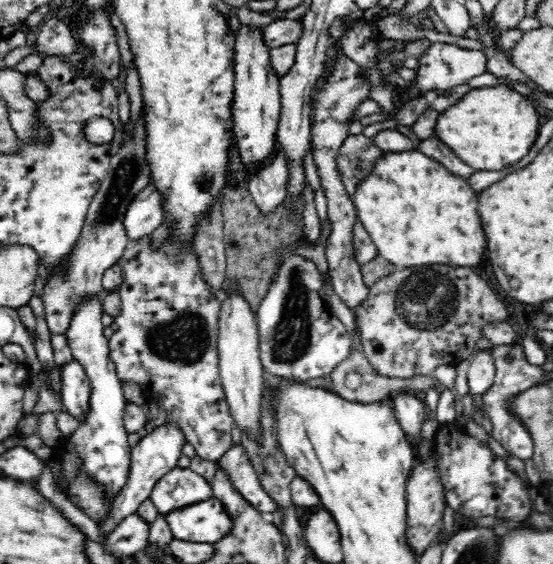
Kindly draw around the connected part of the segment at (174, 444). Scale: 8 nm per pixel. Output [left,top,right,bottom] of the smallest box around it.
[97,422,187,534]

